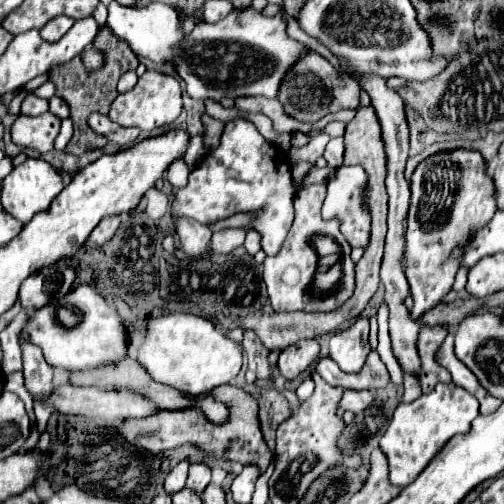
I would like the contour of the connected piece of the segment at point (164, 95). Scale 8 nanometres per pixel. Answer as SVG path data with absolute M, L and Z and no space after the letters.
M148 70L138 78L138 84L134 86L134 90L120 94L108 112L108 118L124 128L136 126L140 130L156 130L162 126L170 126L178 114L182 112L182 90L180 84L174 76L156 72L156 70Z

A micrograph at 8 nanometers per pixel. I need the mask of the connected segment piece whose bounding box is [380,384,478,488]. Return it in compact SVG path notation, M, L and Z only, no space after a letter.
M438 384L430 394L422 394L410 404L400 404L390 426L380 438L380 450L388 458L388 480L394 486L406 488L418 478L428 462L456 434L466 434L472 420L478 416L478 400L454 384Z

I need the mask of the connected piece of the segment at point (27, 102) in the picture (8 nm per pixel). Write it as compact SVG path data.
M26 94L26 98L22 100L22 106L20 106L20 114L38 116L38 114L44 114L44 112L48 112L48 100L42 100L34 94Z

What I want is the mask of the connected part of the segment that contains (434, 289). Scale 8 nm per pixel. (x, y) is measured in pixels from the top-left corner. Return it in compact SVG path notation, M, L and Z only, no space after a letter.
M466 148L436 152L420 162L410 178L410 194L404 262L410 294L414 298L410 316L418 320L426 310L440 304L454 284L458 272L458 262L450 260L454 246L466 240L474 230L482 228L498 208L496 188L486 174L486 160L480 152Z

